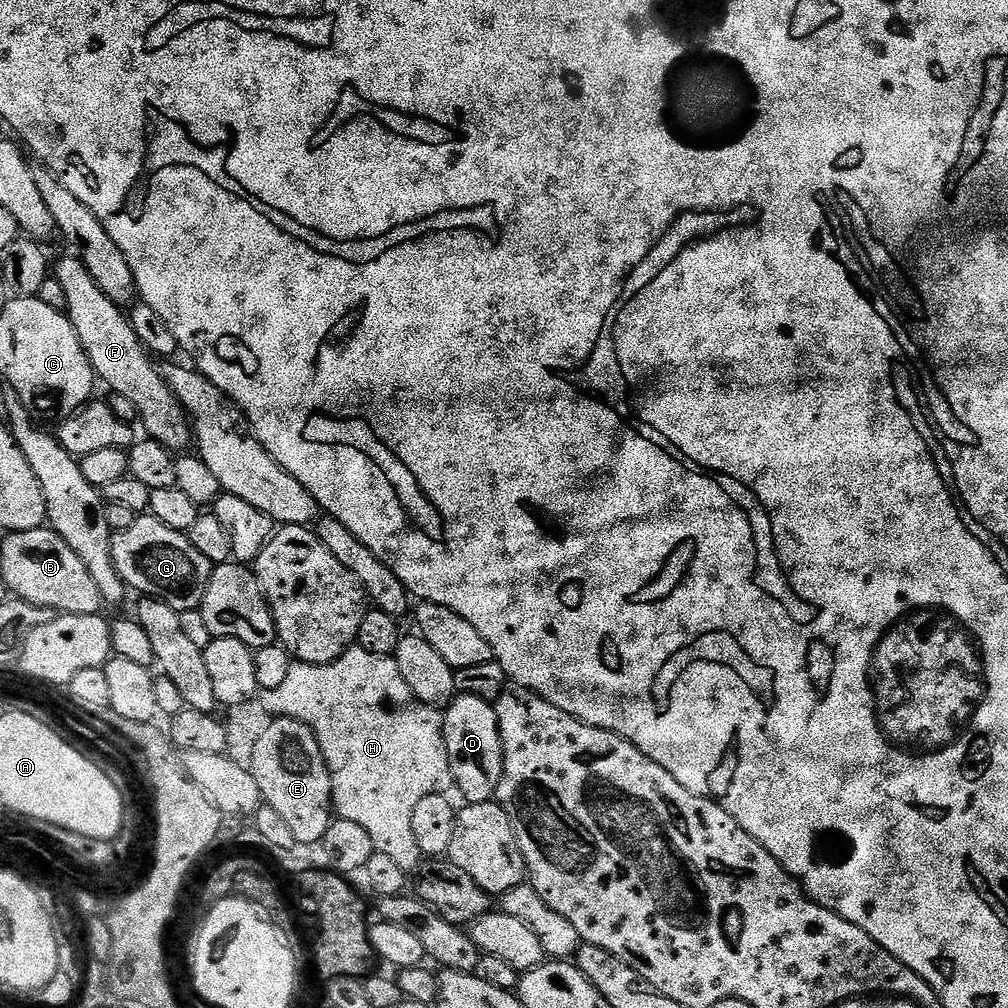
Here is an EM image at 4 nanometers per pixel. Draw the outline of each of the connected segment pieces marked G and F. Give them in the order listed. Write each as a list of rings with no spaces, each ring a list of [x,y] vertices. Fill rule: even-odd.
[[[138,518],[130,530],[113,532],[112,561],[118,574],[129,589],[137,588],[145,597],[159,598],[169,604],[175,612],[195,612],[206,594],[208,580],[212,577],[214,565],[192,544],[185,533],[171,530],[163,533],[161,540],[148,544],[148,524]]]
[[[79,255],[64,256],[55,261],[54,278],[63,287],[66,294],[68,321],[78,334],[78,342],[82,342],[82,350],[86,350],[86,358],[92,371],[101,381],[104,380],[124,400],[129,400],[136,407],[140,420],[149,437],[157,440],[169,450],[184,448],[193,443],[194,433],[192,421],[180,399],[164,381],[163,371],[152,365],[148,352],[142,341],[136,337],[132,324],[123,316],[121,305],[110,302],[102,290],[90,278],[90,270],[81,262]]]

